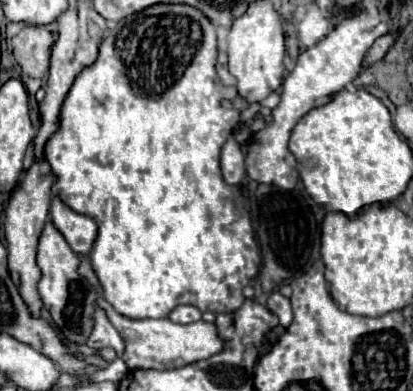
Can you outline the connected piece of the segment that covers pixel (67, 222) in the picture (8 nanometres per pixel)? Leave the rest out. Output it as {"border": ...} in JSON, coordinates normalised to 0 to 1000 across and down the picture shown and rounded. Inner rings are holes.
{"border":[[[138,501],[123,506],[123,568],[133,583],[157,604],[162,624],[182,650],[215,650],[225,614],[235,604],[235,573],[215,552],[186,547],[172,532],[162,532]]]}

